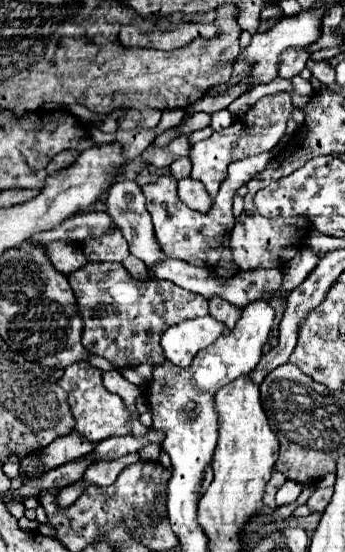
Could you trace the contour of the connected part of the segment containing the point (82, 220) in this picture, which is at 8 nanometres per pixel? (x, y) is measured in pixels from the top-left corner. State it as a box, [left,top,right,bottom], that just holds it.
[31,213,113,243]

